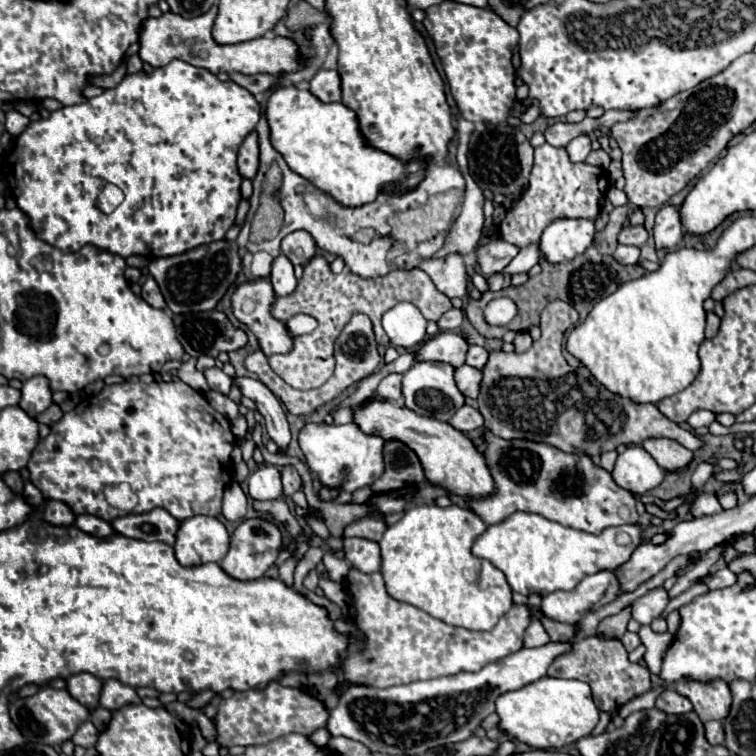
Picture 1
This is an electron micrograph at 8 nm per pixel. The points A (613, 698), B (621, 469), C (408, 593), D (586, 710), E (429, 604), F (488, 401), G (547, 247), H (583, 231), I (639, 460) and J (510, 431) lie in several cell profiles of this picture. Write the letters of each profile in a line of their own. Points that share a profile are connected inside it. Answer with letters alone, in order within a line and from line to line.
A
B I
C E
D
F J
G H

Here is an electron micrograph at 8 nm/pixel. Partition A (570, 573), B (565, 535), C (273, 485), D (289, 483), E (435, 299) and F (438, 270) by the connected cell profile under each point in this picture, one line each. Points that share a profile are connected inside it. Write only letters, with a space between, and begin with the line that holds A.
A B
C
D
E
F

